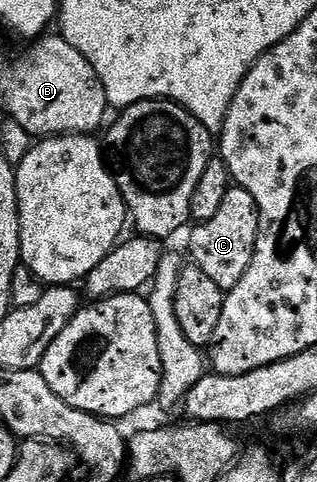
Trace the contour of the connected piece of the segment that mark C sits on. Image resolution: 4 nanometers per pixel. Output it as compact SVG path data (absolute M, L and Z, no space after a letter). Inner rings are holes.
M232 185L229 186L226 197L222 197L222 206L218 213L214 213L210 221L193 226L192 236L188 239L191 262L226 293L232 291L234 285L242 281L246 269L250 269L250 261L256 252L259 220L260 210L254 197L250 197L246 189Z

